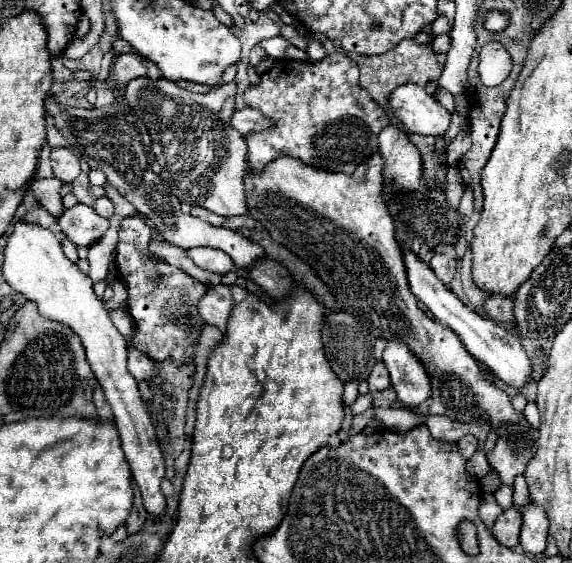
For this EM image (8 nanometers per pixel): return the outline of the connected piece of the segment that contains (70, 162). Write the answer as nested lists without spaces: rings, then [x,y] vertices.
[[[55,147],[51,151],[51,165],[53,165],[55,177],[61,179],[63,183],[73,183],[81,173],[79,157],[73,151],[63,147]]]

